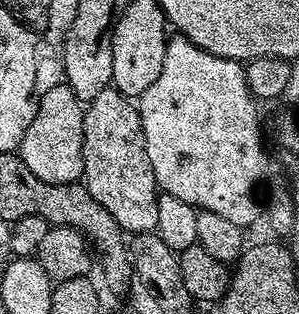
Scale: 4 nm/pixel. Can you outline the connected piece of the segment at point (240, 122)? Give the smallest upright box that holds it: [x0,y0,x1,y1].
[137,36,268,227]

